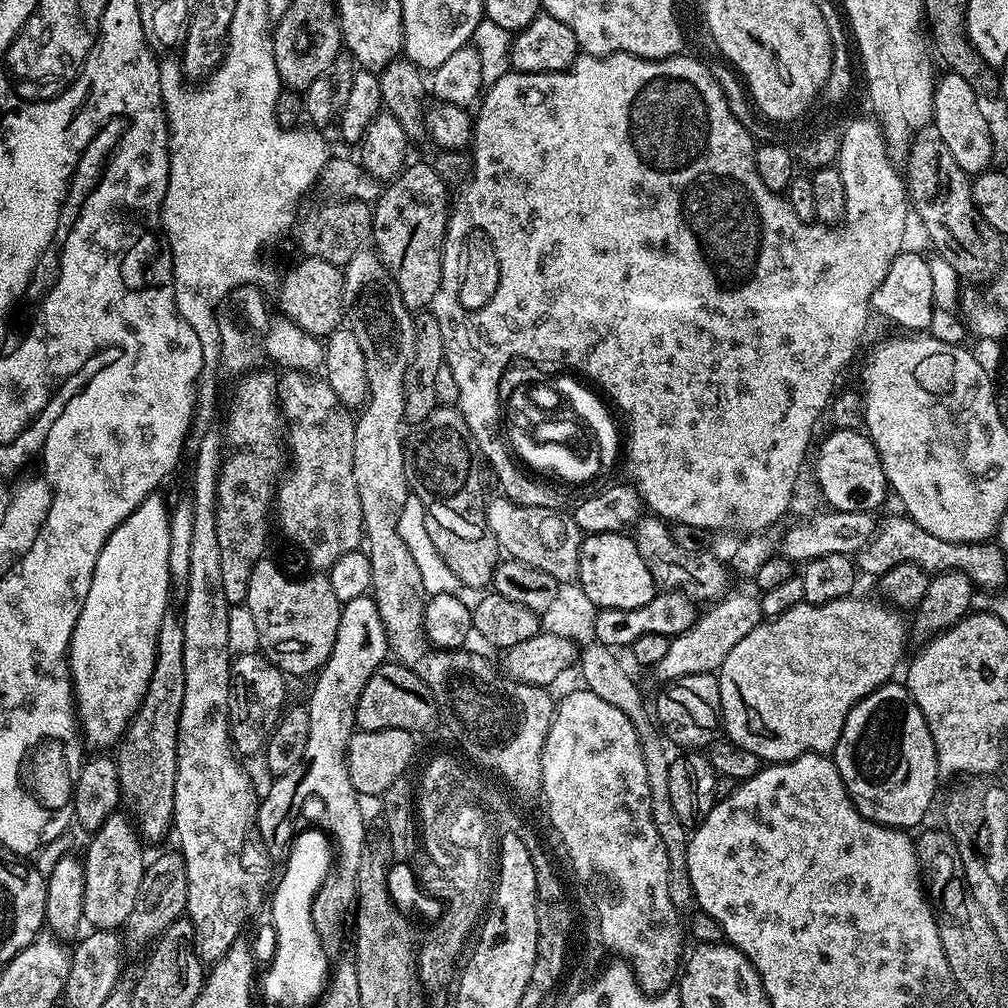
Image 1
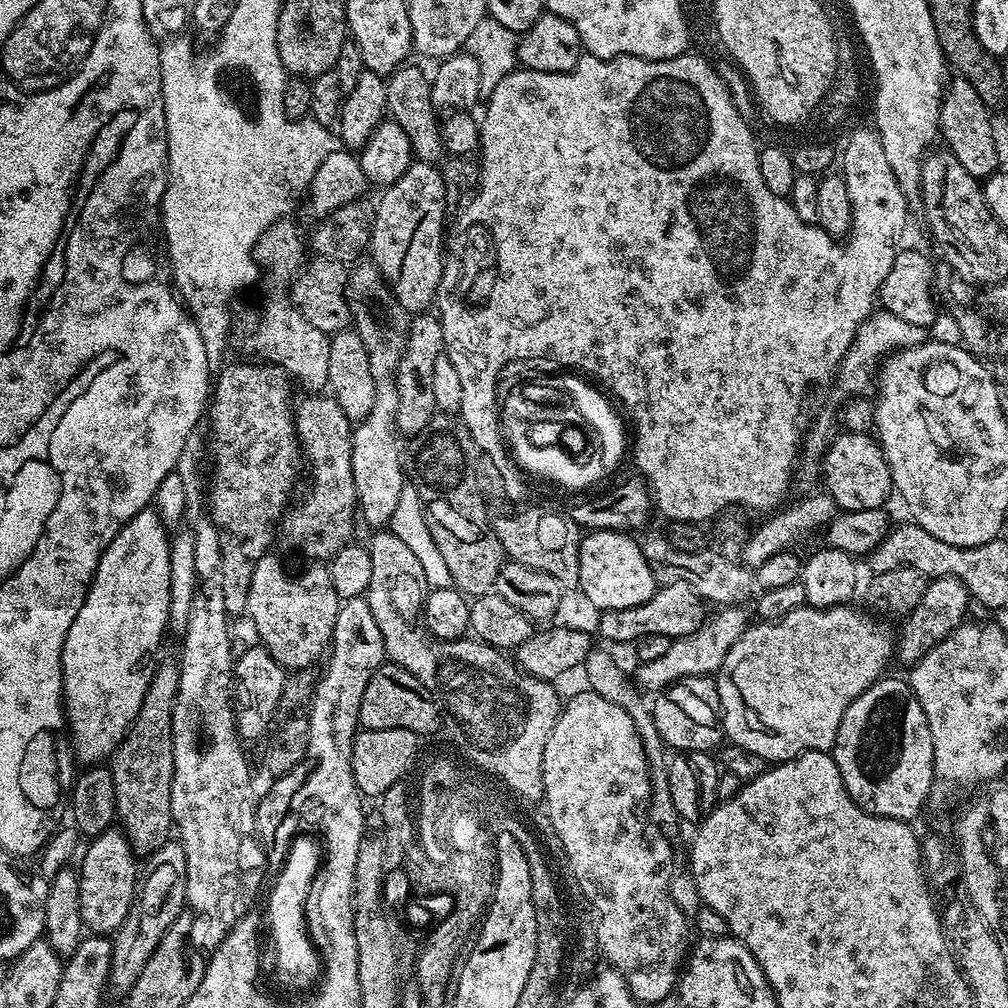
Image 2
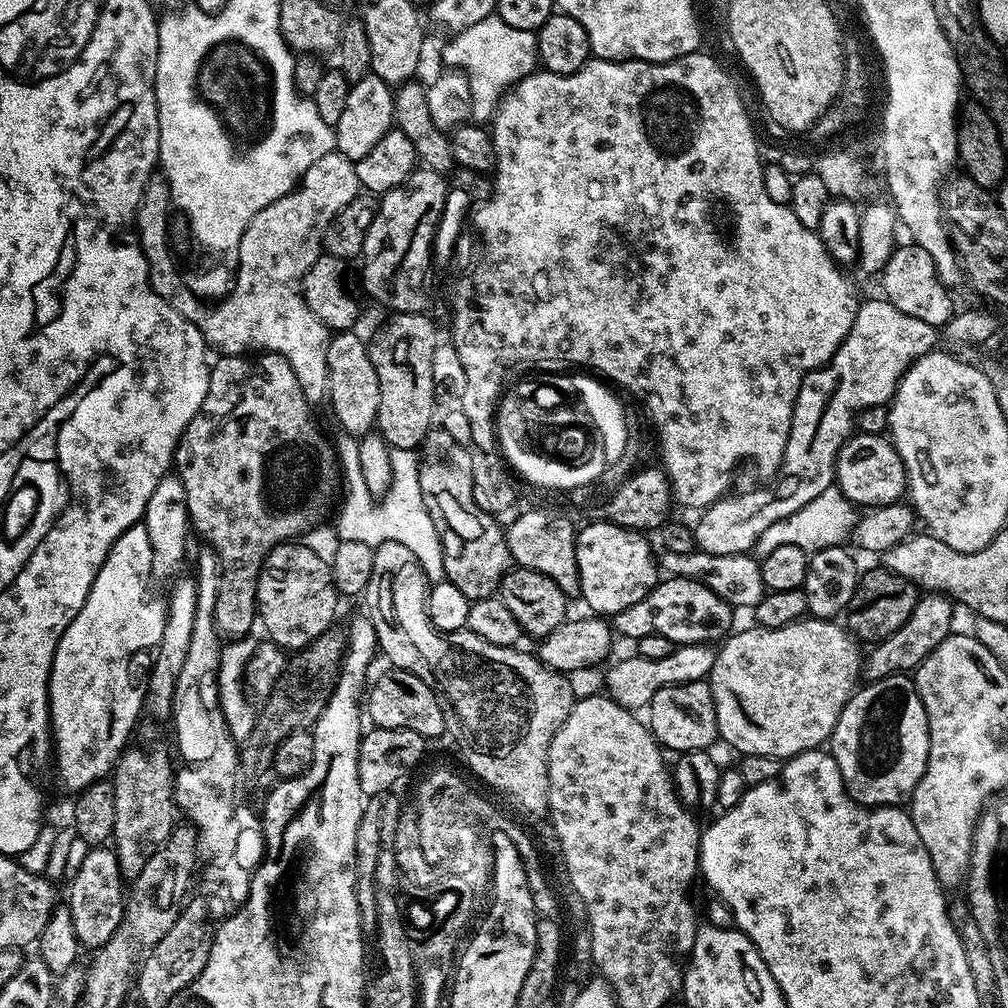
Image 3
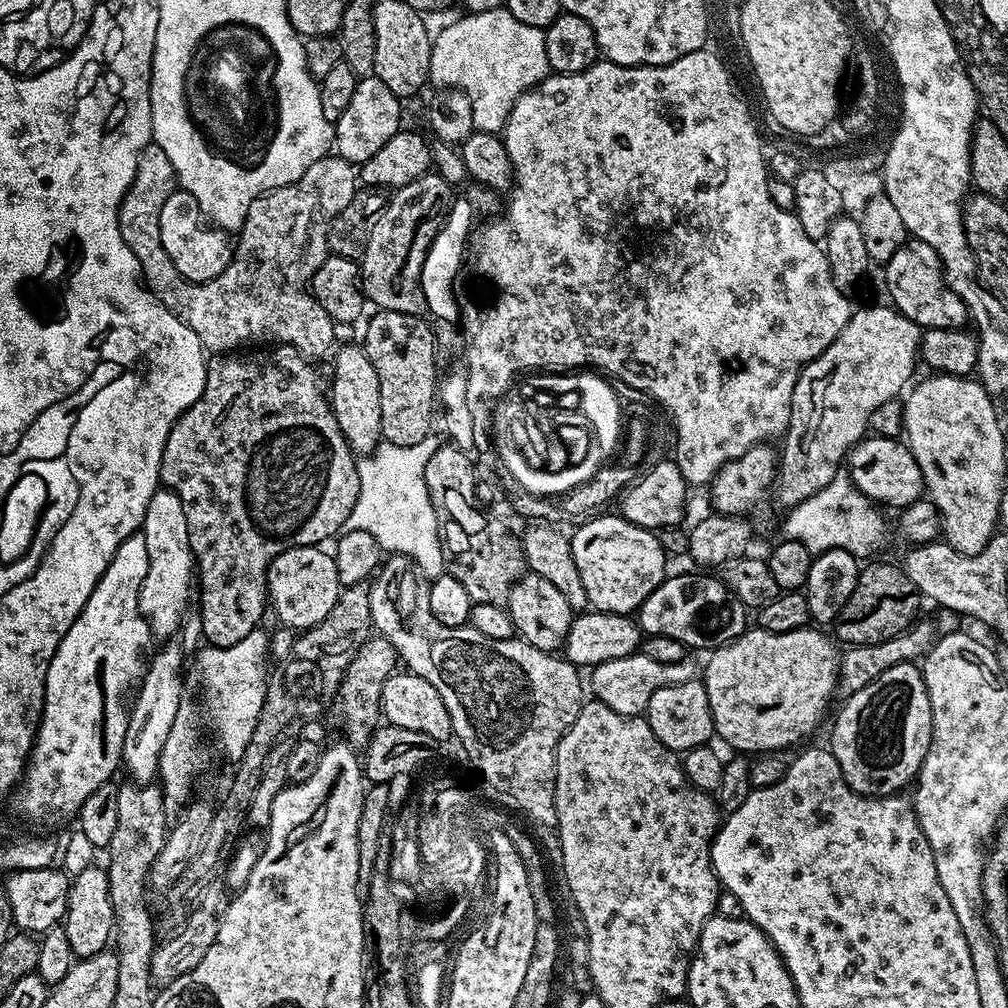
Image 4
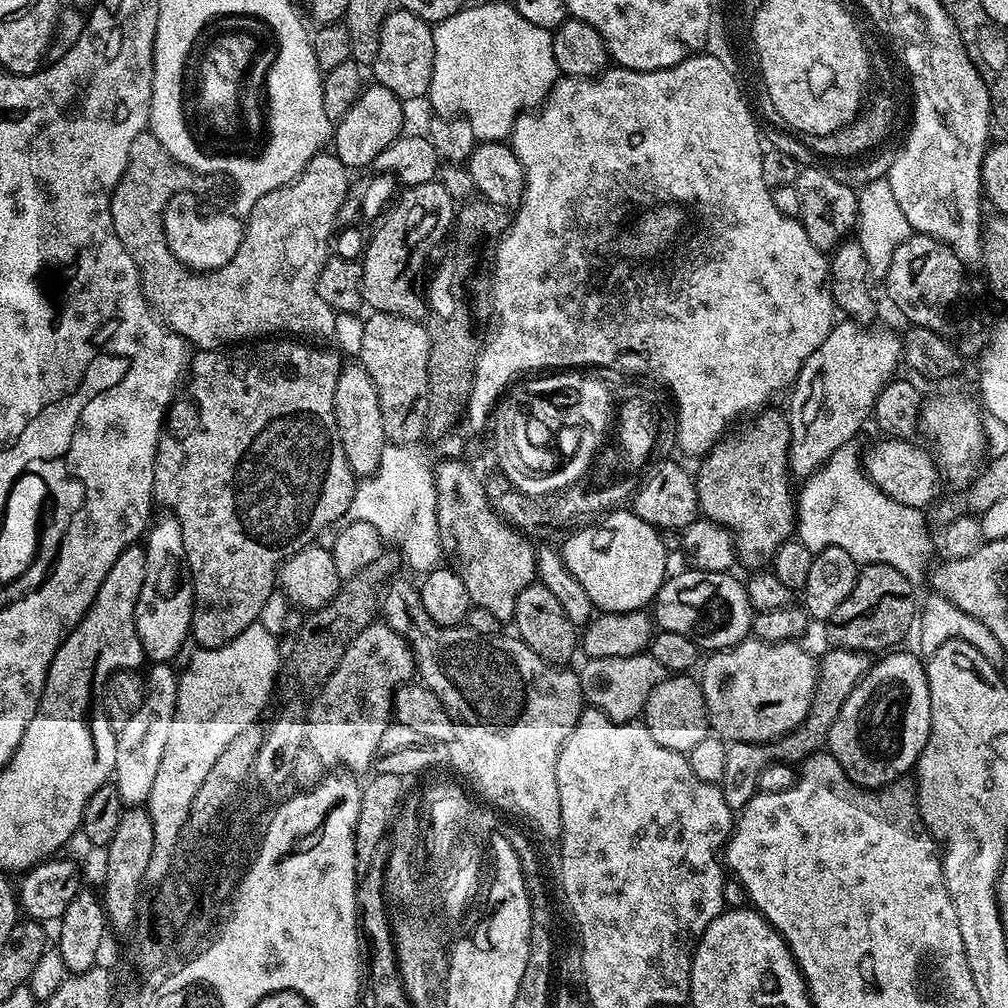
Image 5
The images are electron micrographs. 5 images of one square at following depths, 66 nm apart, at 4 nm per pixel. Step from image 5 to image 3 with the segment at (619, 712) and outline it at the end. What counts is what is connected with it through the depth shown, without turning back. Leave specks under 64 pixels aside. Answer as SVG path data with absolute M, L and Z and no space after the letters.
M682 644L673 647L666 658L651 660L635 654L629 660L620 660L608 672L607 695L624 708L633 710L647 709L652 703L654 694L671 684L685 684L695 680L704 680L714 666L717 649L706 644Z

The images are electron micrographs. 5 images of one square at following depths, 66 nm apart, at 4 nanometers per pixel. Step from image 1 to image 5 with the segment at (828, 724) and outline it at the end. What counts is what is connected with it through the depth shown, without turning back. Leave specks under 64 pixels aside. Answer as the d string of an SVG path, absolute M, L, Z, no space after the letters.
M749 638L743 640L741 644L734 645L733 648L713 651L709 655L712 657L705 662L704 669L702 664L698 672L711 731L725 742L738 744L766 744L796 731L800 723L808 717L818 679L817 657L812 657L802 645L800 642L767 644Z

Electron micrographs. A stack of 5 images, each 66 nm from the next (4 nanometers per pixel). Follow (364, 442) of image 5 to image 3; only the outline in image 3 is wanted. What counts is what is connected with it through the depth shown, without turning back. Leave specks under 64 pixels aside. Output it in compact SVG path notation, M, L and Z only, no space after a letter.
M355 331L335 333L328 341L328 394L336 420L352 438L363 438L376 428L380 405L380 387L374 362L370 362L368 344L356 337Z

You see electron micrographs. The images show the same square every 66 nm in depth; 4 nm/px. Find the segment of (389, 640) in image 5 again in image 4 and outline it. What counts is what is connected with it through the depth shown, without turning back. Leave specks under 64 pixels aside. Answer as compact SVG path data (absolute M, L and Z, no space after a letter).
M379 634L369 635L354 654L354 658L340 683L340 689L336 691L334 701L336 720L340 723L341 730L344 731L343 739L351 744L353 749L363 749L381 723L382 686L387 682L388 677L397 671L398 665L396 663L398 663L396 647Z

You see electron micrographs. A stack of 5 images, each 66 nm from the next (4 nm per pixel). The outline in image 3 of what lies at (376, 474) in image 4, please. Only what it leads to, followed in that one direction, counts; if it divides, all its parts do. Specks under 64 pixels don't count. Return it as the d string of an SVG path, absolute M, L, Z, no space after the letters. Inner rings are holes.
M344 439L342 450L339 449L338 458L342 476L346 478L348 492L342 510L336 522L337 539L339 541L363 542L366 545L376 547L385 544L386 541L404 542L404 532L400 532L400 512L404 508L426 508L422 498L421 482L418 481L420 469L419 453L415 449L396 448L391 449L391 486L383 495L380 503L374 500L372 493L365 486L362 478L361 452L359 443L355 439ZM392 516L396 516L396 528L392 528Z

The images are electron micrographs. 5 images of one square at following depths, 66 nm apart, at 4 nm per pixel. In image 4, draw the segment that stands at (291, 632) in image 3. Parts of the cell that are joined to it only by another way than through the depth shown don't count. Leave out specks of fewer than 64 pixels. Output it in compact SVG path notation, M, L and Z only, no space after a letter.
M320 546L291 548L272 560L268 568L268 598L271 611L276 611L283 627L293 630L313 628L326 618L326 614L330 614L330 610L334 610L342 585L335 555L324 550Z

